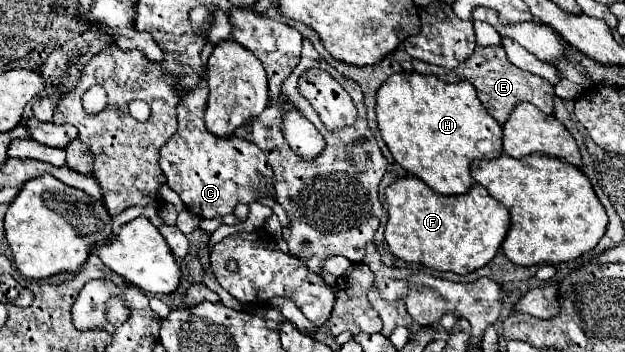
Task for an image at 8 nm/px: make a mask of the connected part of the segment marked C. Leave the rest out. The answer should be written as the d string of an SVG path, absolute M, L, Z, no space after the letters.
M201 80L193 90L181 94L181 100L177 104L179 128L175 136L161 148L159 156L159 166L167 178L169 188L173 188L181 196L189 212L201 218L213 218L217 214L227 216L239 202L255 202L259 198L257 190L263 190L267 196L273 196L273 188L269 184L263 186L257 176L257 172L261 172L265 180L273 178L265 154L247 140L241 140L237 136L219 138L205 128L203 110L207 94L207 80Z

